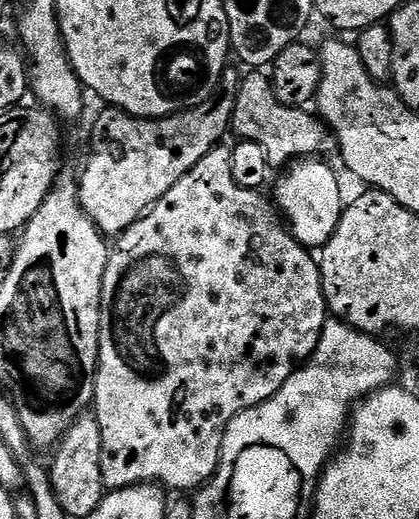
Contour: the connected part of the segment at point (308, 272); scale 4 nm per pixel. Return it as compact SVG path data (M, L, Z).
M224 143L210 150L189 173L174 183L174 187L170 187L170 191L166 191L166 195L162 195L162 199L158 199L156 205L122 234L108 254L100 300L100 354L96 364L94 416L102 431L100 466L105 486L109 490L159 483L169 490L196 491L207 485L216 474L220 462L220 448L226 427L242 411L269 401L280 390L282 383L290 379L294 370L311 357L318 347L324 324L330 320L317 258L303 245L299 245L275 204L269 198L267 201L263 192L238 187L238 183L234 183L234 175L230 175L231 154L231 148Z

